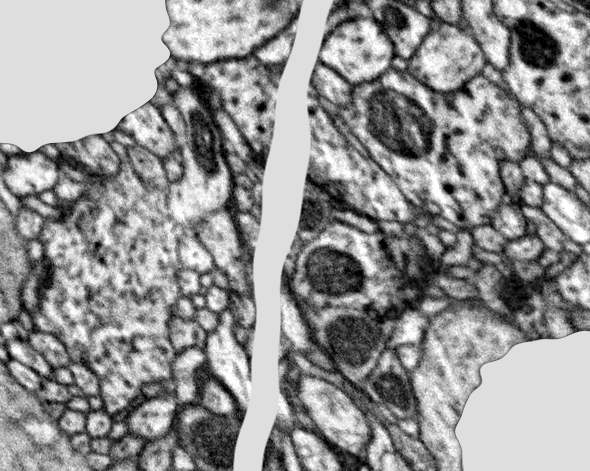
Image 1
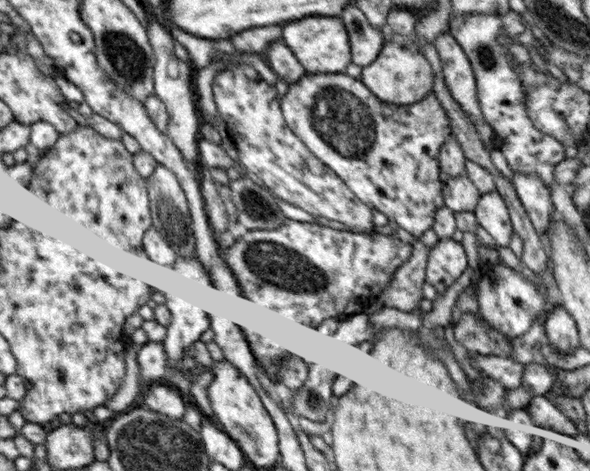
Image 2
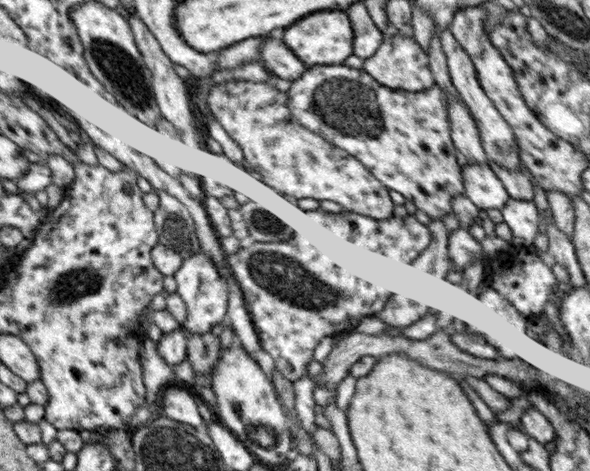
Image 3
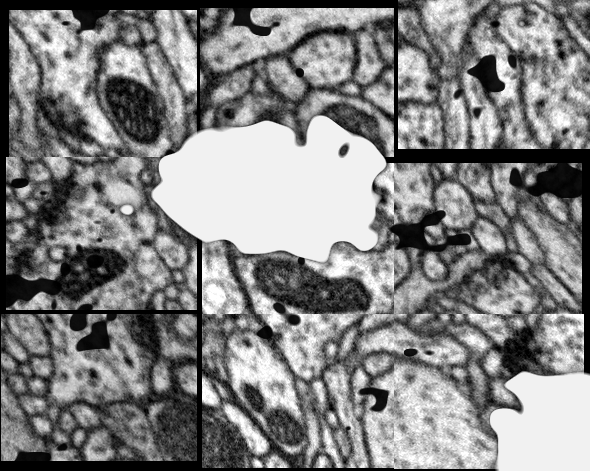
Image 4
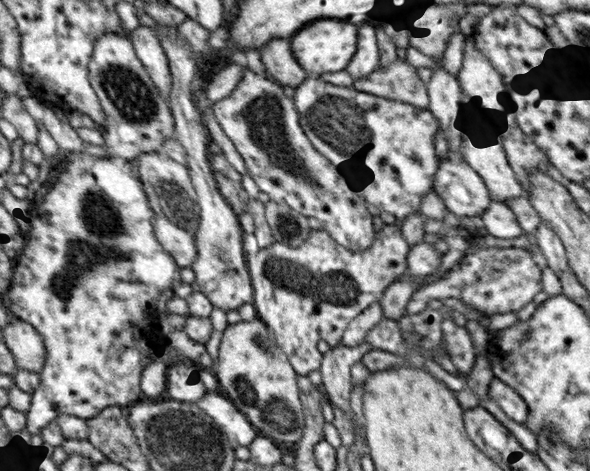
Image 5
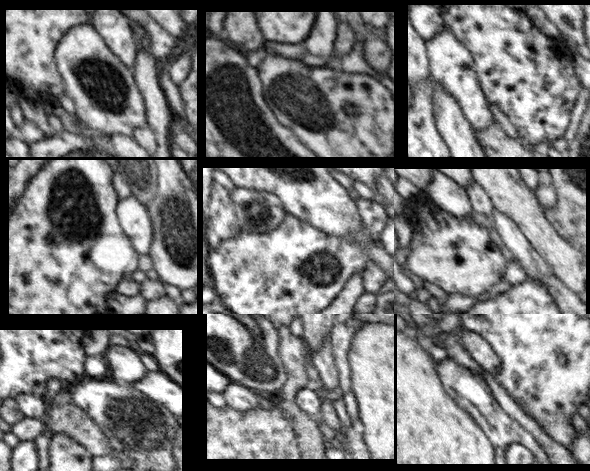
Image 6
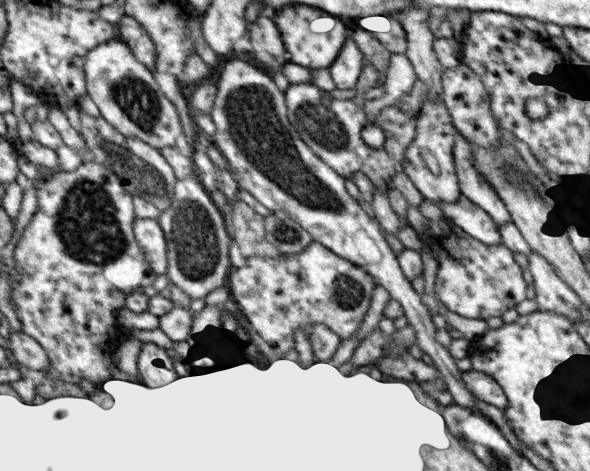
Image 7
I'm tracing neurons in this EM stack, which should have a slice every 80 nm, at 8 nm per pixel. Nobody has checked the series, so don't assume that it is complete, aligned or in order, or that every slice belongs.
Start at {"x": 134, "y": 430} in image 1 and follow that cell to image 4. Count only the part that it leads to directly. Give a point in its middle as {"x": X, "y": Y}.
{"x": 99, "y": 451}

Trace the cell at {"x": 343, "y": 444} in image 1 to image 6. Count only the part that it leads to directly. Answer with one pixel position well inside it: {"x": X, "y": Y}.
{"x": 219, "y": 326}

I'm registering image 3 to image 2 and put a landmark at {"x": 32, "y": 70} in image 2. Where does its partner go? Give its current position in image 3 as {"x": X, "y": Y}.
{"x": 27, "y": 102}

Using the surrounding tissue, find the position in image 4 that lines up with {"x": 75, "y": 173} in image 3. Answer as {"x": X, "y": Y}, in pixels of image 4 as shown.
{"x": 72, "y": 170}

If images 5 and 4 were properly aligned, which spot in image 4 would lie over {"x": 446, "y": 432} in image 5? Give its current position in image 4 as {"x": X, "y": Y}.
{"x": 449, "y": 430}

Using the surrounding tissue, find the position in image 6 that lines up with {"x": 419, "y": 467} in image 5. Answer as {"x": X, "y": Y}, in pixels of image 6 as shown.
{"x": 402, "y": 419}

